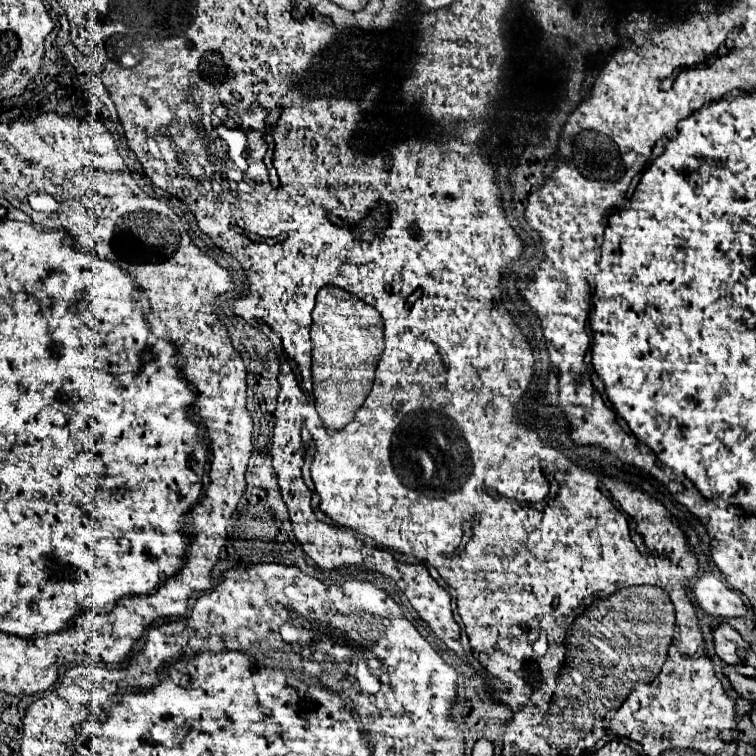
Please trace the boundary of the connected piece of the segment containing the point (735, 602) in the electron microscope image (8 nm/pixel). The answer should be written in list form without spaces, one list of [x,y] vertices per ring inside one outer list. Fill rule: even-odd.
[[[712,574],[700,576],[692,584],[692,594],[696,596],[706,614],[720,616],[724,620],[744,618],[748,612],[742,598]]]

